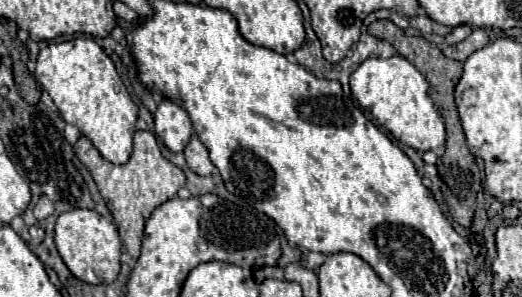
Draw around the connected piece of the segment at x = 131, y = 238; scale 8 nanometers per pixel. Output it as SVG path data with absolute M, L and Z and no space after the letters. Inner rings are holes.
M137 131L133 137L133 155L125 165L111 165L107 159L101 157L101 153L91 145L87 137L79 137L75 143L75 153L79 161L89 169L91 177L95 179L101 197L107 203L107 209L111 211L121 241L127 249L127 253L137 259L141 253L141 239L143 239L143 225L153 213L155 207L169 201L177 195L177 191L185 185L185 173L173 165L169 159L163 157L157 139L151 131Z

